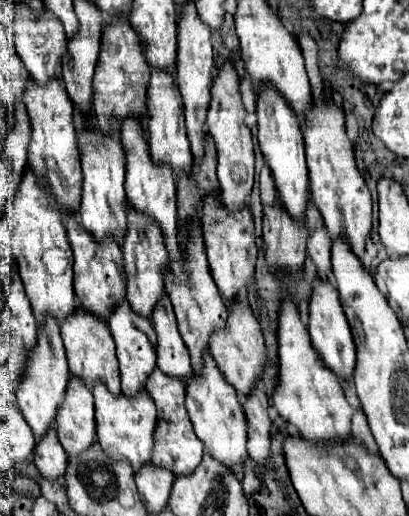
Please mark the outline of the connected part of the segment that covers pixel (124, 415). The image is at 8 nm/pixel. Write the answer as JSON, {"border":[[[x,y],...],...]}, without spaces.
{"border":[[[105,382],[93,384],[93,396],[95,396],[95,426],[97,426],[97,440],[103,450],[107,450],[107,456],[113,460],[127,458],[133,466],[133,470],[139,470],[145,462],[151,460],[153,450],[153,432],[155,432],[155,404],[151,402],[151,396],[145,390],[139,390],[133,398],[125,394],[111,394]]]}

